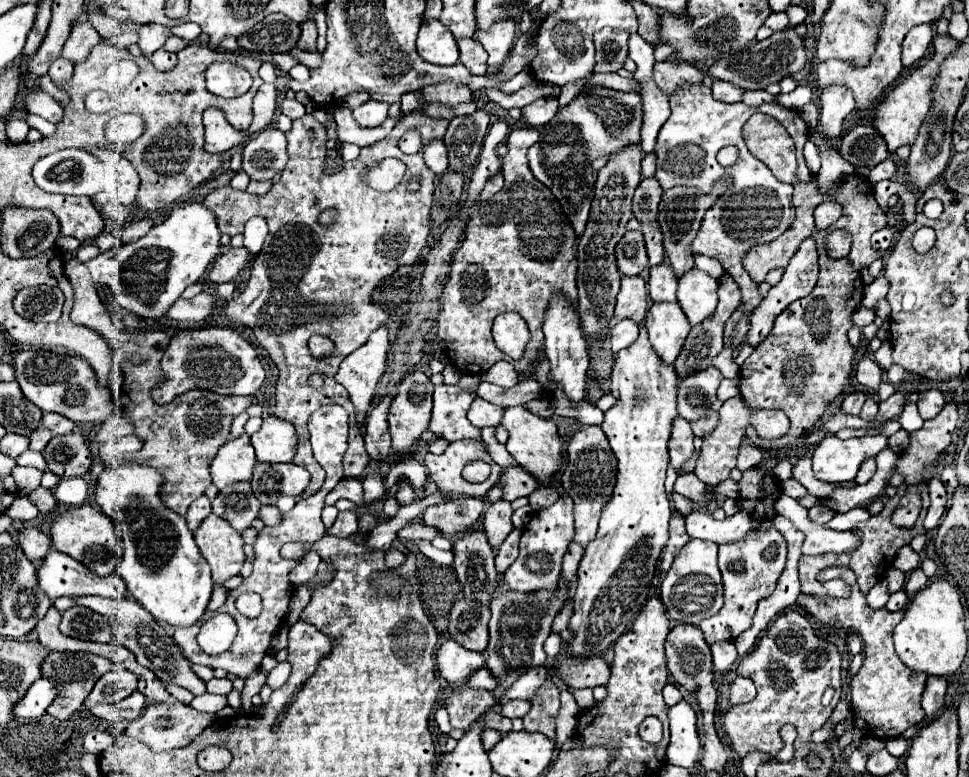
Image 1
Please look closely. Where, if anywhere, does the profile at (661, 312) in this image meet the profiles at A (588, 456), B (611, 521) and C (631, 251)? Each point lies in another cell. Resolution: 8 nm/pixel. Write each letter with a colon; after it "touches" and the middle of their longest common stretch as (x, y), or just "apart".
A: apart
B: touches (653, 348)
C: apart

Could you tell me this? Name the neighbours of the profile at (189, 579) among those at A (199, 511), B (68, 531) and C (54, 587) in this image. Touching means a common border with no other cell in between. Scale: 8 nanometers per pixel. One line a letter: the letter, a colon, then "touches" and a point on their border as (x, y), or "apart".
A: touches (186, 525)
B: touches (116, 530)
C: touches (124, 582)

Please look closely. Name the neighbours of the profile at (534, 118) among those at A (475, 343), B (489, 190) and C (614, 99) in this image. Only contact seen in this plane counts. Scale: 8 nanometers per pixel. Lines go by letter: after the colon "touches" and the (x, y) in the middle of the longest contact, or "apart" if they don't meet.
A: touches (530, 125)
B: apart
C: touches (549, 120)

